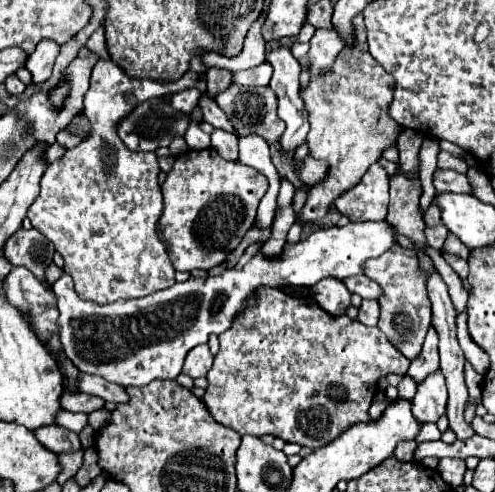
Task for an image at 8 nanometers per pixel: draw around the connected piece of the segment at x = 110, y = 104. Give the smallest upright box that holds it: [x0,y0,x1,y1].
[27,61,205,305]

